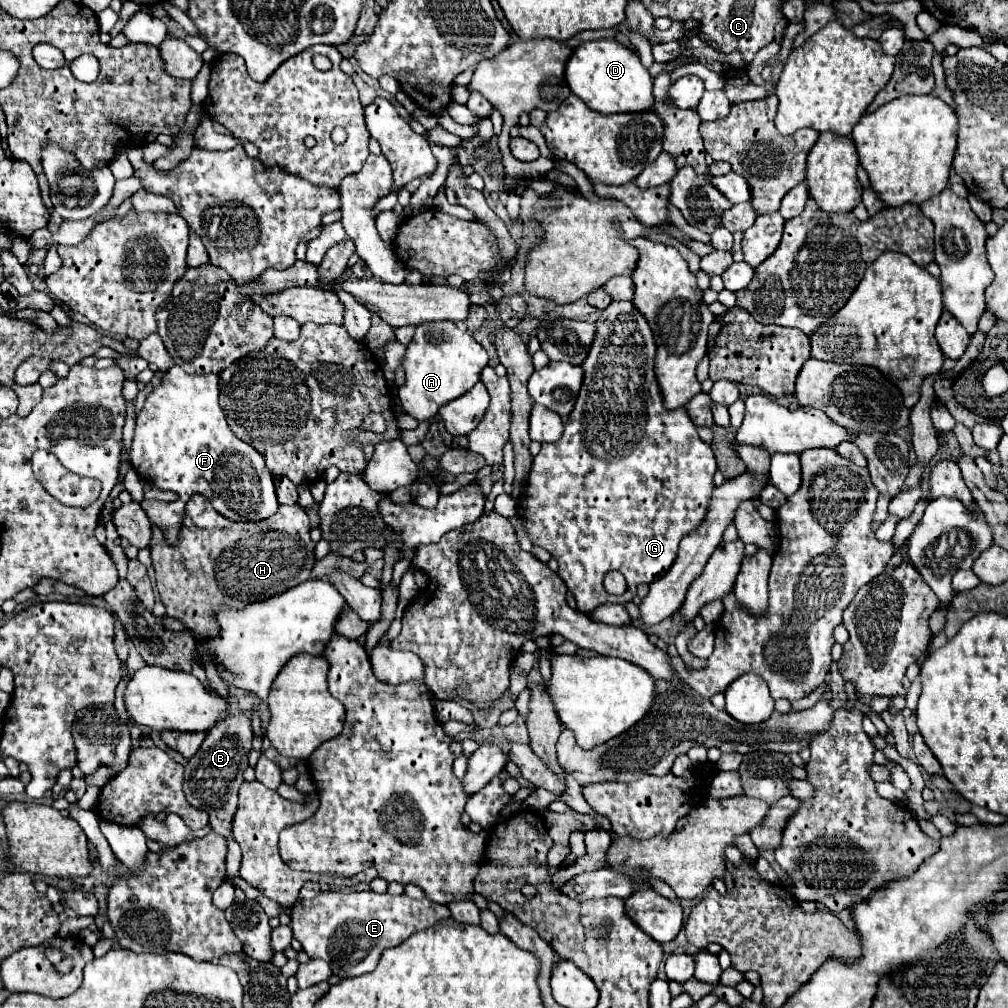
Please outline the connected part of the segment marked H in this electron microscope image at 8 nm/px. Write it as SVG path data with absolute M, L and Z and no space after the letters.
M194 495L186 505L184 527L180 531L180 543L170 547L166 539L160 545L152 547L152 563L156 571L156 585L166 605L166 615L178 619L186 629L198 637L216 635L218 625L214 613L218 609L242 609L252 601L262 601L272 595L280 595L290 587L296 587L310 579L314 565L314 543L310 539L310 519L306 511L296 505L280 505L278 513L270 519L256 523L236 523L220 513L216 513L210 501L202 495Z

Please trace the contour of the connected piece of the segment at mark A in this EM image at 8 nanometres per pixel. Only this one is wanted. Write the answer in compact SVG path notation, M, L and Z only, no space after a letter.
M432 321L416 327L412 343L406 347L402 357L402 367L406 371L406 381L400 387L398 395L402 407L416 421L428 421L438 413L438 409L460 395L468 393L482 375L482 369L488 365L488 353L472 337L470 331L464 331L452 321Z

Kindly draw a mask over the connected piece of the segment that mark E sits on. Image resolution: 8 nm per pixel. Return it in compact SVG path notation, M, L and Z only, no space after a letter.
M330 891L294 905L292 931L310 957L326 961L336 977L348 979L374 971L384 949L396 947L410 935L448 917L450 909L446 905L432 903L426 897L410 899L408 895L394 897L374 891Z

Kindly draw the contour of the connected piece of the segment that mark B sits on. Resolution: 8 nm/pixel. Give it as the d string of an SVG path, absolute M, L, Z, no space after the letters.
M236 715L218 723L200 745L198 753L184 767L184 795L192 807L200 807L210 815L210 827L218 835L232 839L232 819L238 807L238 789L244 781L242 773L248 767L248 753L252 749L250 717Z

